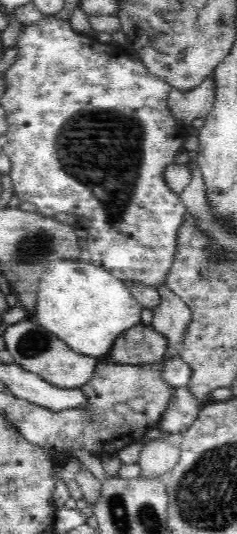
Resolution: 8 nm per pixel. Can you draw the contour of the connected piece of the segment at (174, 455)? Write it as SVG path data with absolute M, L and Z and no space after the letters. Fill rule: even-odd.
M168 438L150 440L139 454L140 475L144 478L160 478L168 474L178 463L180 446L174 446Z

